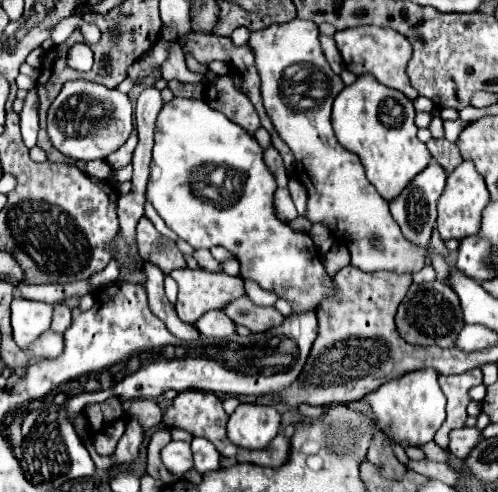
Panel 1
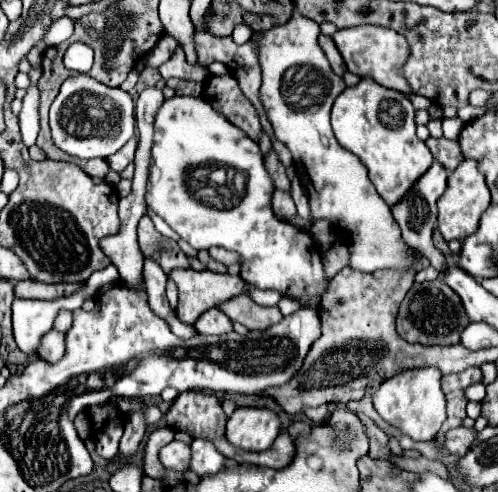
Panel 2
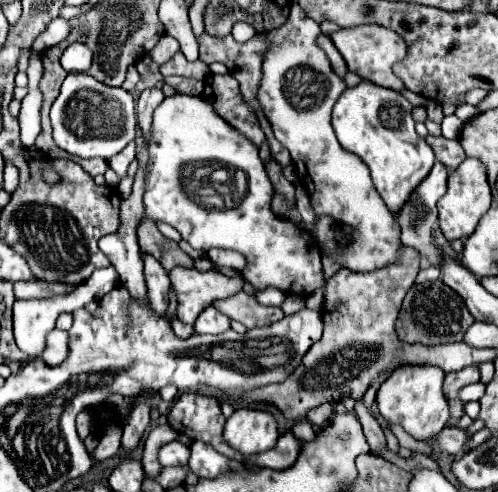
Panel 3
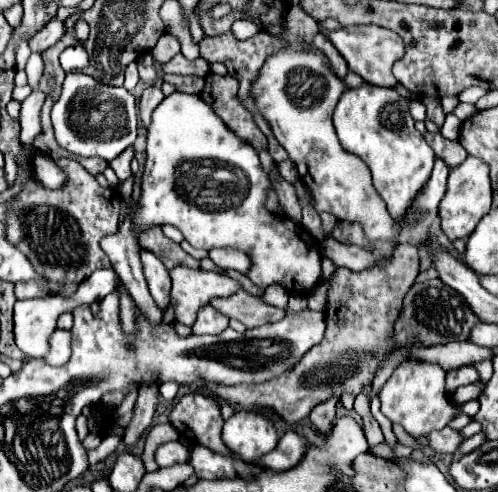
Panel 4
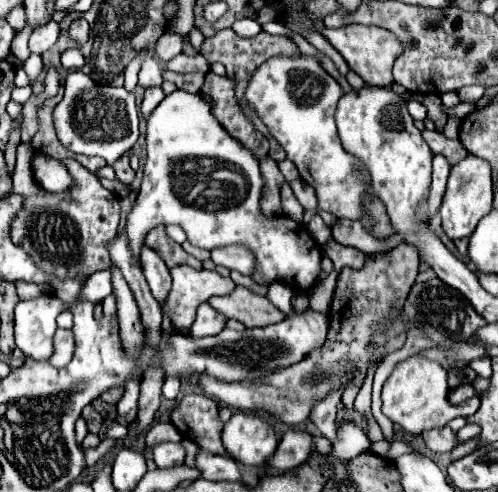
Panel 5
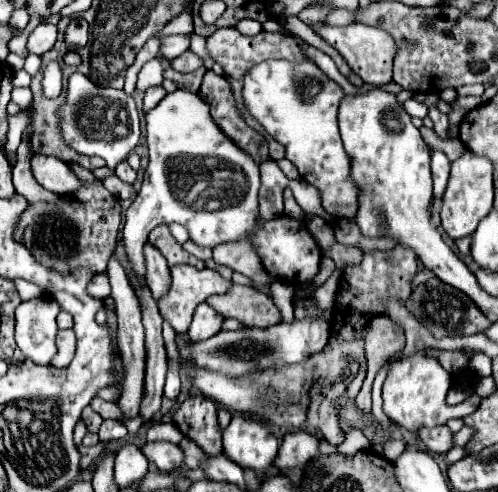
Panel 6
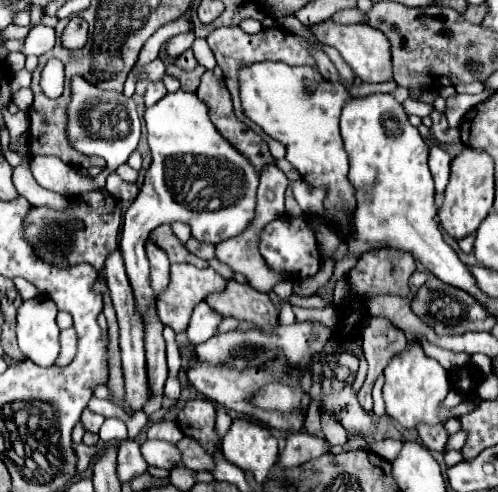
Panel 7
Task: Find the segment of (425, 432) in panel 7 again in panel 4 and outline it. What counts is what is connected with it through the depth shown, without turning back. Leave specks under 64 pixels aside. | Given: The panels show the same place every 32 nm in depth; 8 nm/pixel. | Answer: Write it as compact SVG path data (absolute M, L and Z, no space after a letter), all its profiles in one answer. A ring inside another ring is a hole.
M446 426L442 430L436 430L436 432L430 432L426 438L428 438L428 446L438 454L444 454L444 452L452 454L462 442L460 434L456 430L452 430L450 426Z

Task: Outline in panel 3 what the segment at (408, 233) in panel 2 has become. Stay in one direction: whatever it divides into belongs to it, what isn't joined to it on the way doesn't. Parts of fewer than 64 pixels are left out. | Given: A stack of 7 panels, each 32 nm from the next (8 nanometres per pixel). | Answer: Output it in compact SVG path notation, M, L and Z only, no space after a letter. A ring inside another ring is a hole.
M434 162L434 168L432 168L432 172L428 174L428 180L424 180L424 182L416 188L416 192L410 196L410 200L408 200L408 204L402 208L402 212L396 214L396 220L398 220L400 226L402 226L402 234L400 234L402 244L408 244L408 246L416 248L418 252L426 254L428 260L432 262L432 266L438 264L440 252L436 252L436 246L434 246L432 236L430 236L430 230L432 230L432 224L438 220L436 204L438 204L438 200L440 200L440 198L444 196L444 192L446 192L446 178L448 178L446 166L444 166L442 162Z

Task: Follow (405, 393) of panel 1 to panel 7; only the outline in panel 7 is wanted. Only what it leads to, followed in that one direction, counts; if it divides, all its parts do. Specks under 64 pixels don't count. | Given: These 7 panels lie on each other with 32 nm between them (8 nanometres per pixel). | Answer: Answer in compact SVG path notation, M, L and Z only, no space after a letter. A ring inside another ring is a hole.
M412 344L398 352L390 364L384 370L384 402L386 402L386 414L398 420L404 428L414 428L418 422L426 424L438 424L450 418L460 418L470 413L480 402L480 398L468 398L452 410L444 410L440 402L446 398L450 390L450 378L448 370L444 370L434 358L428 358L420 344Z

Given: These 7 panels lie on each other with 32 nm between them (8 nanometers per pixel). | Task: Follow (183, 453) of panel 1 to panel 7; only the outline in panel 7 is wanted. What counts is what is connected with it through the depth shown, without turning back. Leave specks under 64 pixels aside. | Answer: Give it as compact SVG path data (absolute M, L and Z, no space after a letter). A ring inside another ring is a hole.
M146 440L142 444L142 456L150 466L158 468L174 468L180 464L180 452L174 444L166 444L162 440Z

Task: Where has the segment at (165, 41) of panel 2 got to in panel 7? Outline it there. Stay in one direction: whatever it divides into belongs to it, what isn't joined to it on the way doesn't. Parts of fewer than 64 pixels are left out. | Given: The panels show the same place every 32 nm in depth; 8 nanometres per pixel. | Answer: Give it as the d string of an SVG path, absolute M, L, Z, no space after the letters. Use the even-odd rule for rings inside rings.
M192 32L178 34L178 36L174 36L174 38L168 40L166 52L168 52L170 56L180 56L182 52L186 52L186 50L192 48L192 42L194 42L194 34L192 34Z

